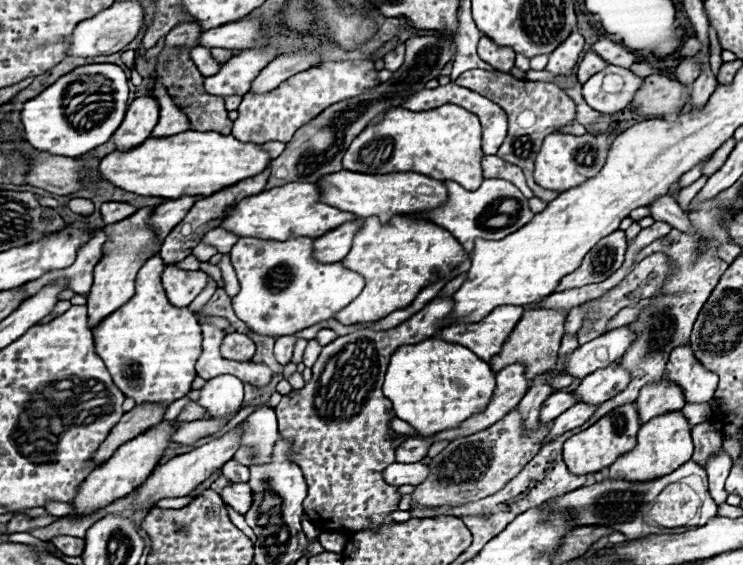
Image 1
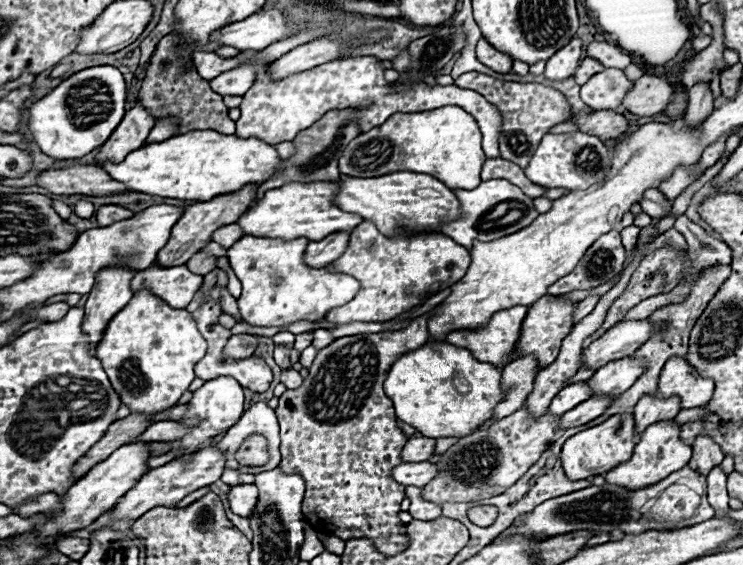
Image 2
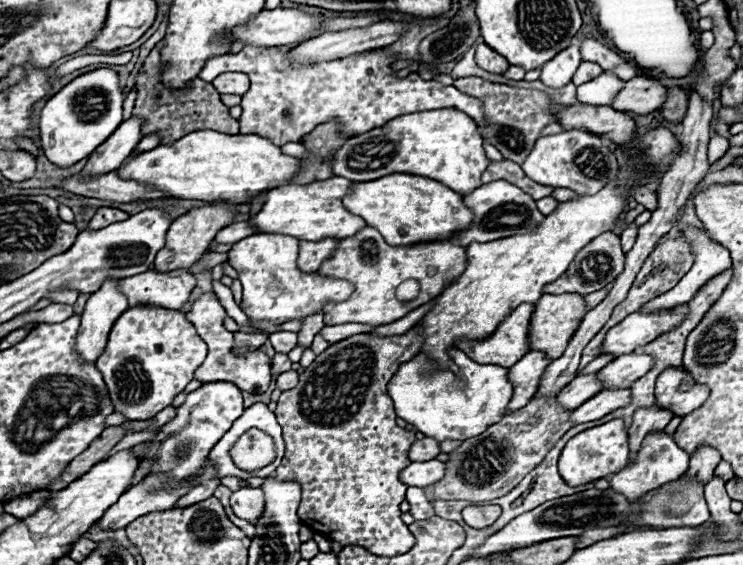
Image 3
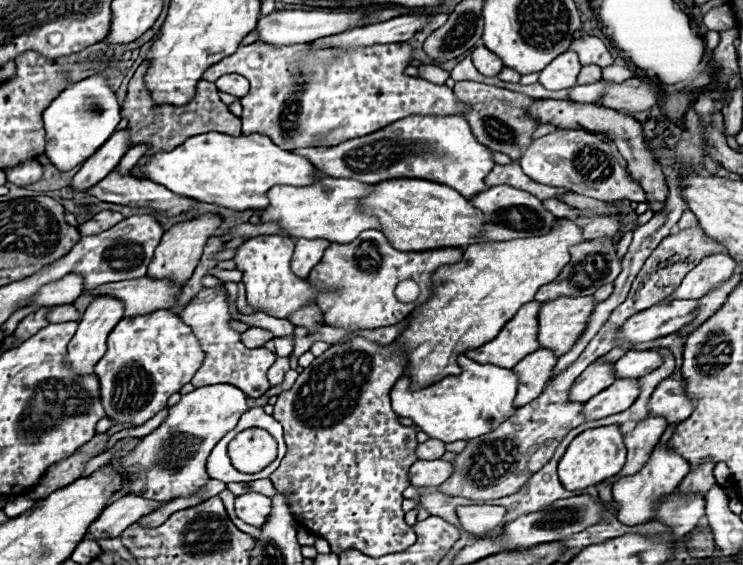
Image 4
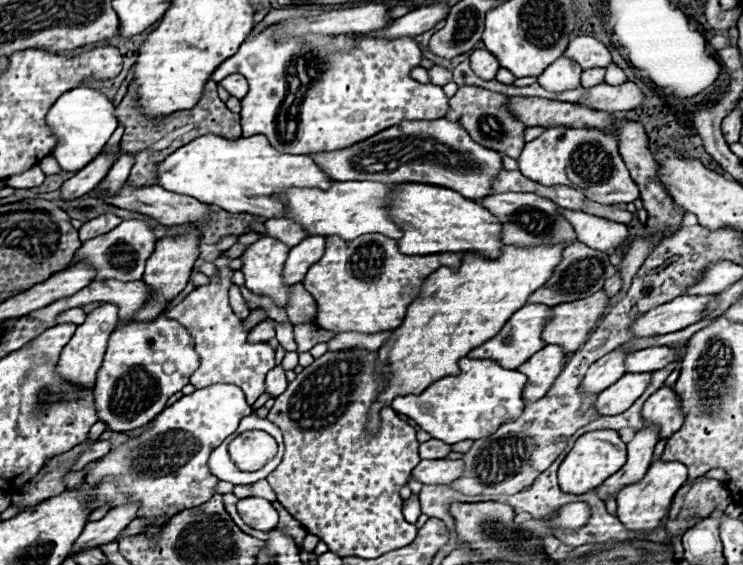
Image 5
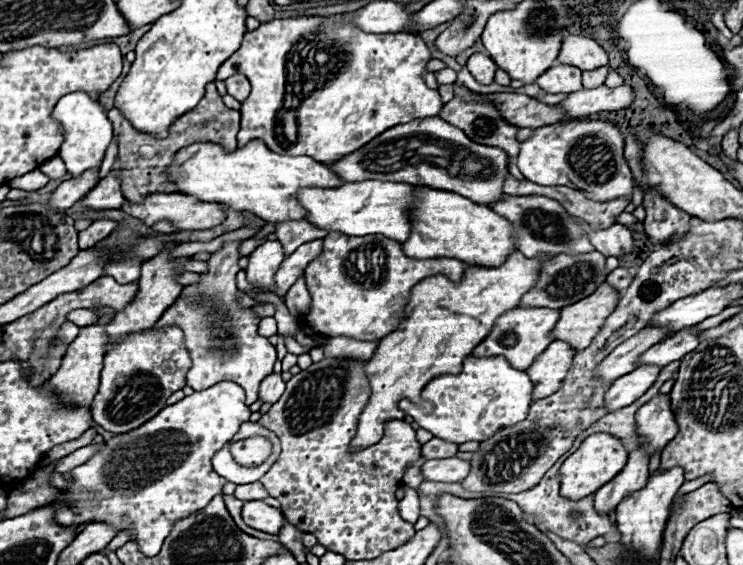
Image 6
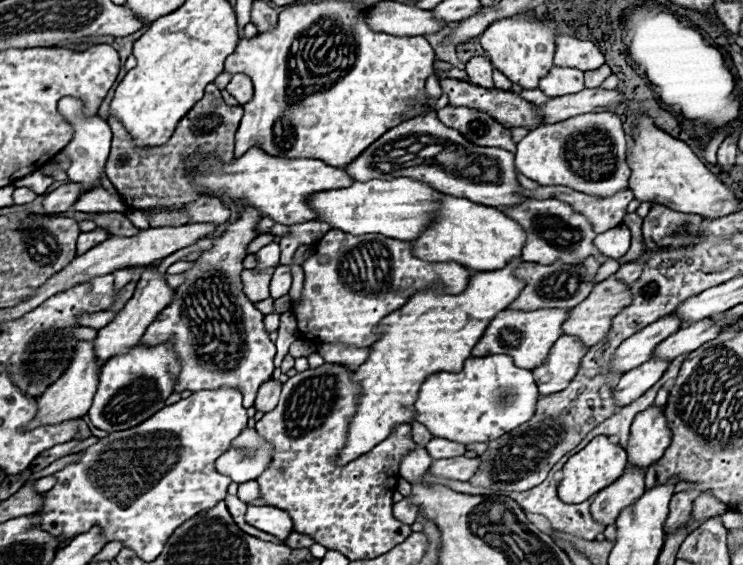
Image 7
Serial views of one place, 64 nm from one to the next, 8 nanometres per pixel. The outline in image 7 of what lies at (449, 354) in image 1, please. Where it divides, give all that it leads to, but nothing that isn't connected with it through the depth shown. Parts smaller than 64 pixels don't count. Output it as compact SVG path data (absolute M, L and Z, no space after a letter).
M492 354L482 358L468 358L464 370L458 374L438 372L426 378L420 396L414 404L416 422L426 426L432 436L446 438L460 444L490 442L520 424L528 422L534 414L538 400L538 386L530 370L516 368L506 354Z

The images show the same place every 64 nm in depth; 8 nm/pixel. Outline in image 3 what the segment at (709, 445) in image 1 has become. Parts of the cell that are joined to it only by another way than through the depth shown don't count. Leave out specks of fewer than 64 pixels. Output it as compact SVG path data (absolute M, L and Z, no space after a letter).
M700 446L692 456L690 456L690 466L688 466L688 476L700 480L700 482L708 482L710 476L714 474L714 468L720 462L720 454L716 448L710 446Z

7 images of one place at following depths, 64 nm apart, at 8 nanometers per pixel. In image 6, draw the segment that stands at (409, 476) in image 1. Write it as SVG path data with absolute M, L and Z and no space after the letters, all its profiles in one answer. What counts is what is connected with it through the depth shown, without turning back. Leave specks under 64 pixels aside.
M460 458L426 460L420 472L424 480L430 480L430 482L462 482L470 472L470 462Z

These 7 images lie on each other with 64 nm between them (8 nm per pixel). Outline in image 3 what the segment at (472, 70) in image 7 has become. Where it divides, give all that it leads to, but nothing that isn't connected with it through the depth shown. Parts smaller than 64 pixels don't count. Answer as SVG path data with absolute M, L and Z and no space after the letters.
M480 42L478 48L476 48L476 62L478 62L480 68L484 68L488 72L494 72L494 74L504 74L508 70L508 66L510 66L504 56L490 50L484 42Z

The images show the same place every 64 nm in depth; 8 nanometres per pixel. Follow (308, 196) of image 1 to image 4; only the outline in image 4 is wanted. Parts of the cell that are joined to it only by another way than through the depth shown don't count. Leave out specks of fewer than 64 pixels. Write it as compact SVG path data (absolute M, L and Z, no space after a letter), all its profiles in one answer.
M322 178L312 186L274 186L268 192L270 206L260 216L260 222L274 222L284 232L296 238L326 238L330 242L352 242L360 232L378 228L380 224L374 216L366 216L356 210L362 196L372 190L372 184L364 184L350 178Z

